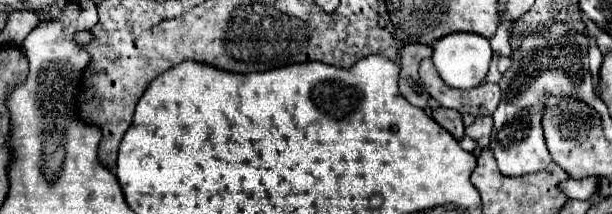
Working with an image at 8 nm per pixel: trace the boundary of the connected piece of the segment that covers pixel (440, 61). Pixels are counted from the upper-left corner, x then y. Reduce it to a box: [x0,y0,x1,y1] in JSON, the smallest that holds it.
[432,33,492,89]

